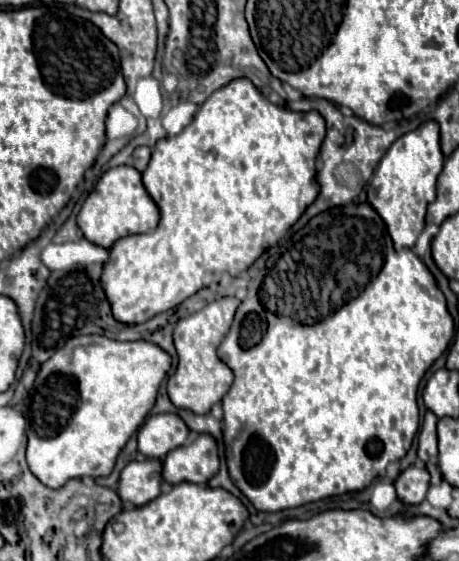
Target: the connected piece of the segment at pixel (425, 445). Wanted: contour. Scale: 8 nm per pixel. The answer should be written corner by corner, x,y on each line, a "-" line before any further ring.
427,410
421,432
419,432
419,450
417,450
417,454
423,462
429,462
431,458
437,456
437,430
435,430
437,420
439,418

